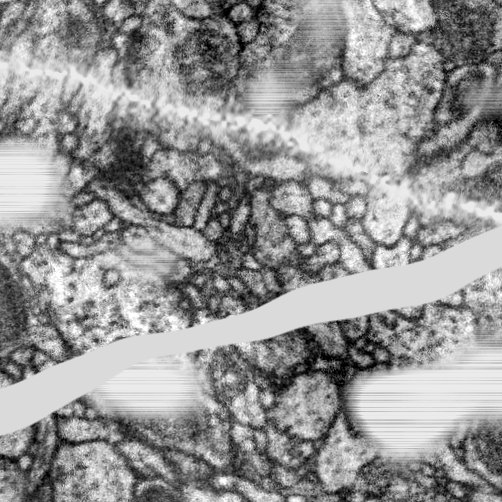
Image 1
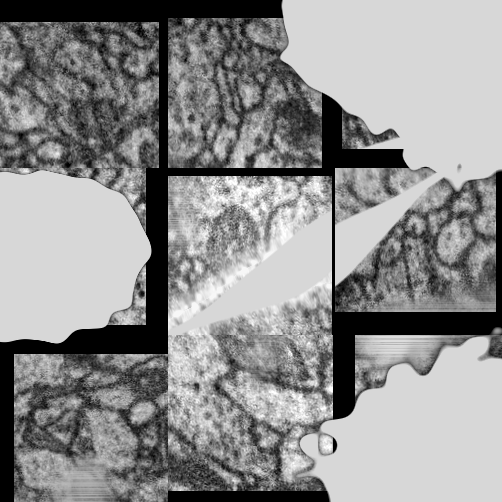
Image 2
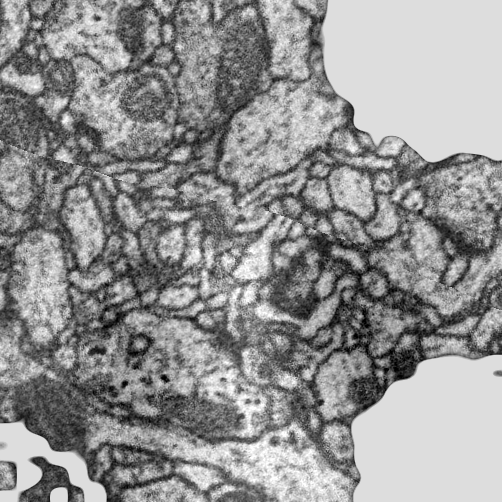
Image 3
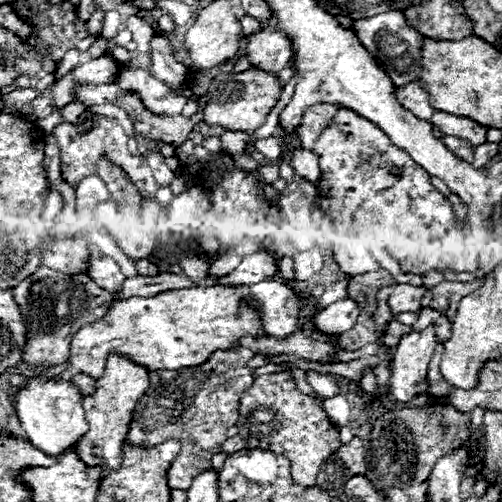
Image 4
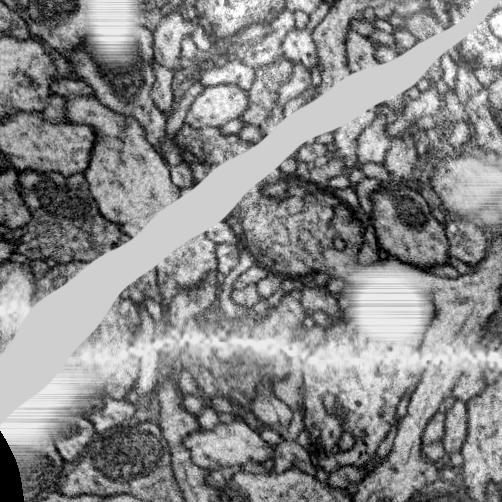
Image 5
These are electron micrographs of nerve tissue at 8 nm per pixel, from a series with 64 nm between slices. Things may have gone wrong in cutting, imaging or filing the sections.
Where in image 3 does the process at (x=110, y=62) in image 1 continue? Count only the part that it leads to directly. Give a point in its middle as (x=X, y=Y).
(x=63, y=154)

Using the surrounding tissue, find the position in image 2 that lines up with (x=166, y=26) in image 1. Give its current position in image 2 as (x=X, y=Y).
(x=263, y=197)

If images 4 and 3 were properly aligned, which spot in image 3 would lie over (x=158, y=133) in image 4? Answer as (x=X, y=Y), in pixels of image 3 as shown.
(x=398, y=321)

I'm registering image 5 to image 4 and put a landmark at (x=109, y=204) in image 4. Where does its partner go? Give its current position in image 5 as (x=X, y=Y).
(x=238, y=100)

